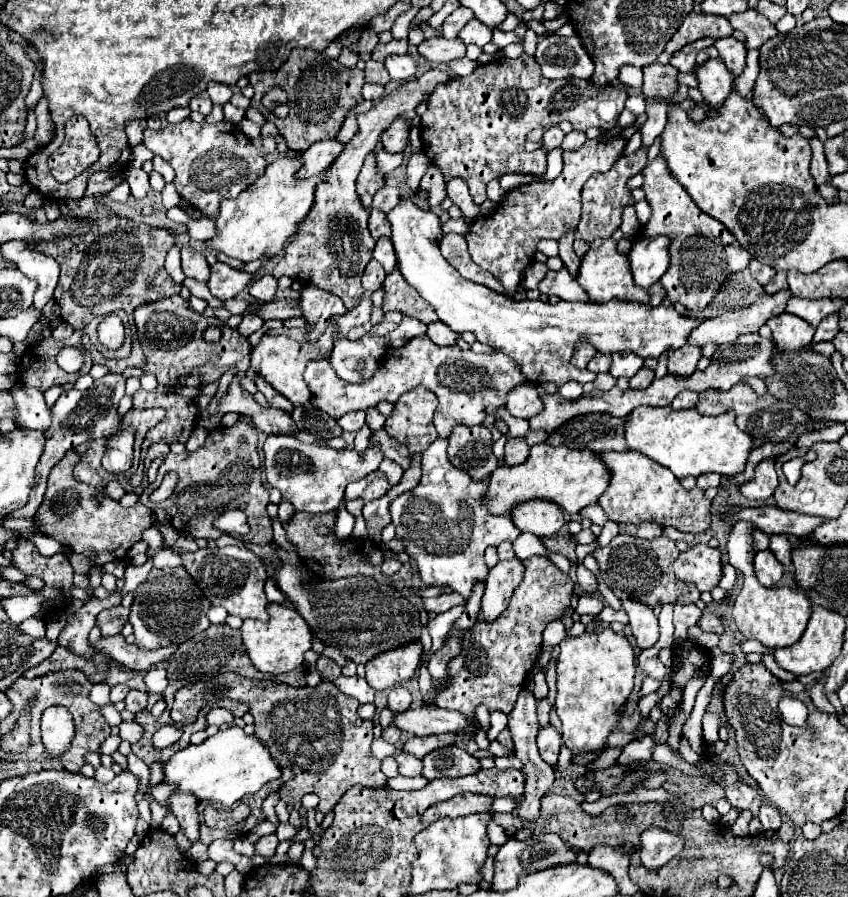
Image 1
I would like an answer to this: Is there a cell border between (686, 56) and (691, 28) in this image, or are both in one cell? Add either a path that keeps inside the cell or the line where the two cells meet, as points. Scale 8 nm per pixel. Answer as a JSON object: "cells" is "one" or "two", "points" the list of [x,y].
{"cells":"two","points":[[673,55],[679,52],[681,48],[684,48],[686,45],[692,44],[693,42],[700,40],[701,38],[711,37],[716,40]]}

